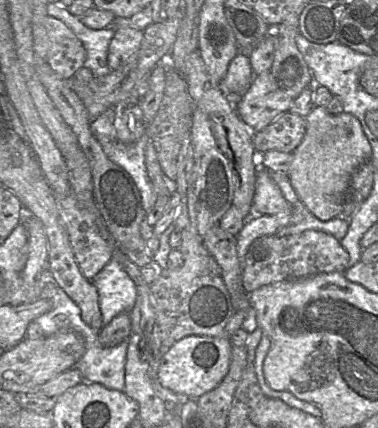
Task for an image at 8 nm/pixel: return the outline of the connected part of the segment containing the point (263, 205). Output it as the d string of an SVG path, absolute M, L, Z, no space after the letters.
M261 167L256 171L255 192L253 196L254 215L276 215L289 213L291 205L286 201L280 188L269 174Z

